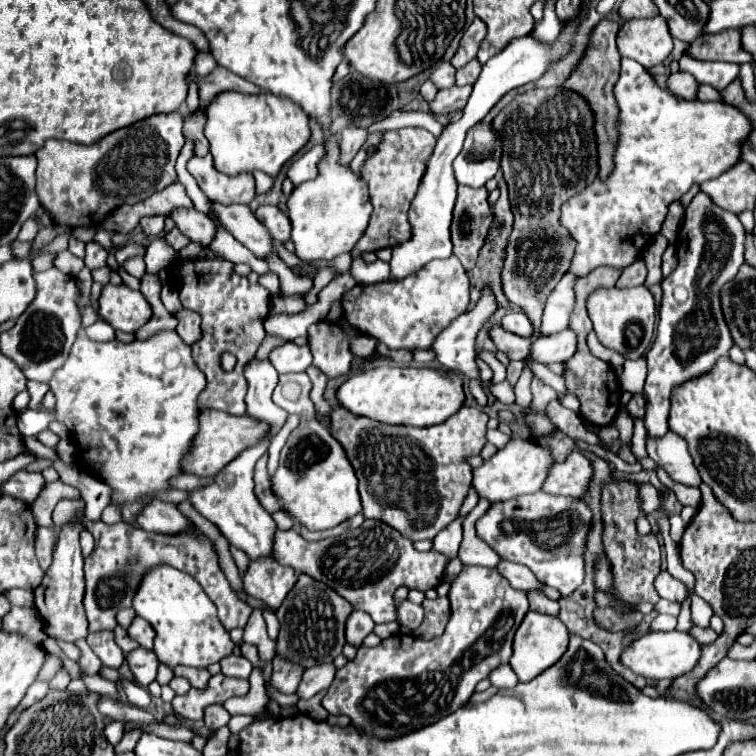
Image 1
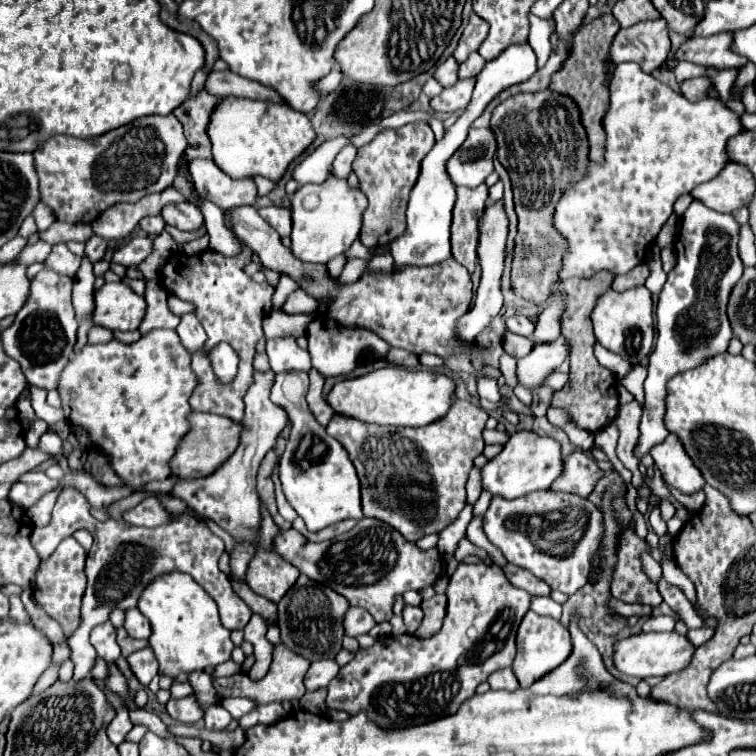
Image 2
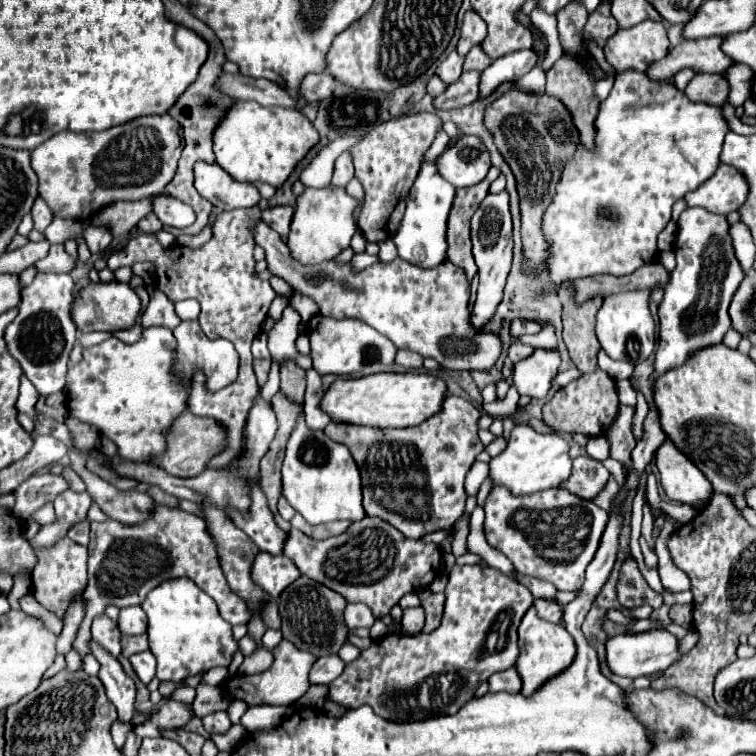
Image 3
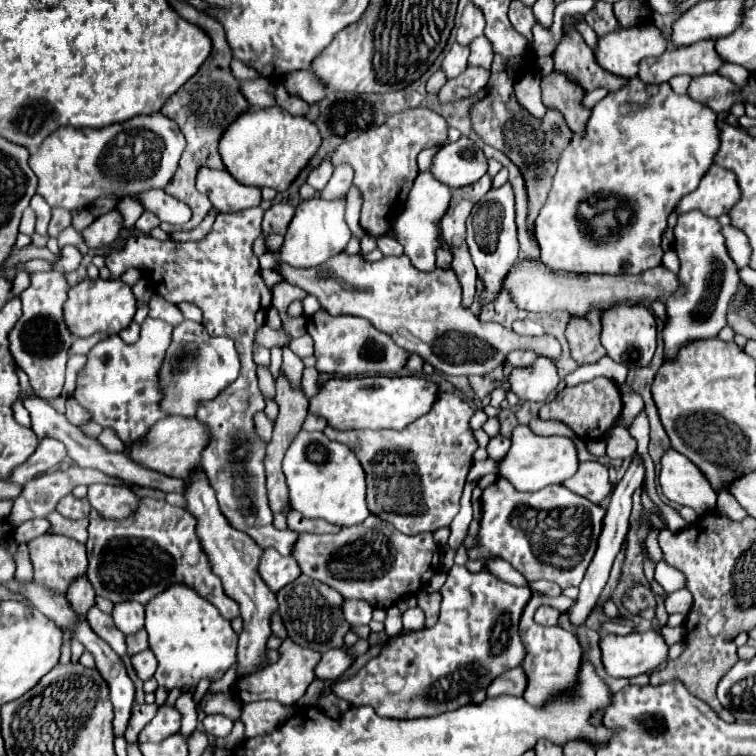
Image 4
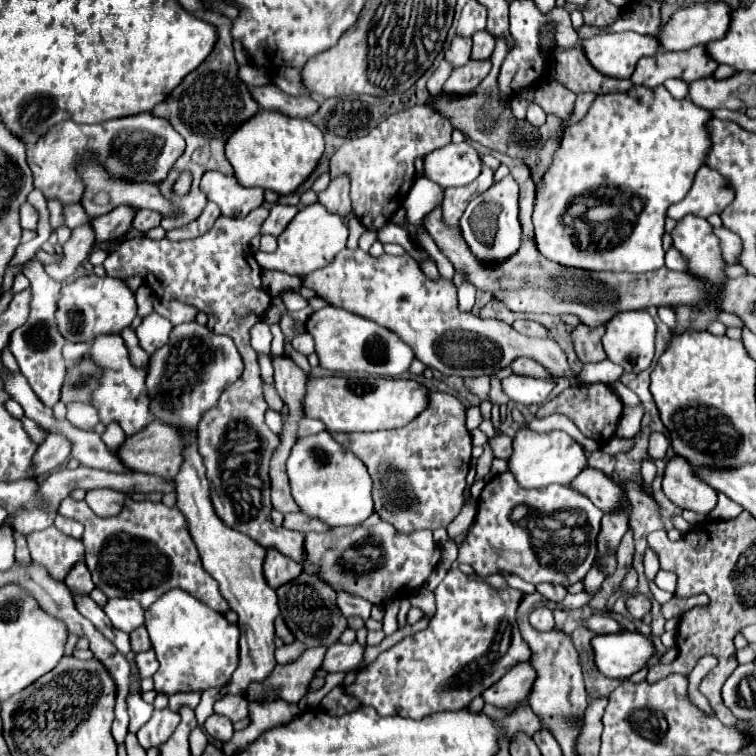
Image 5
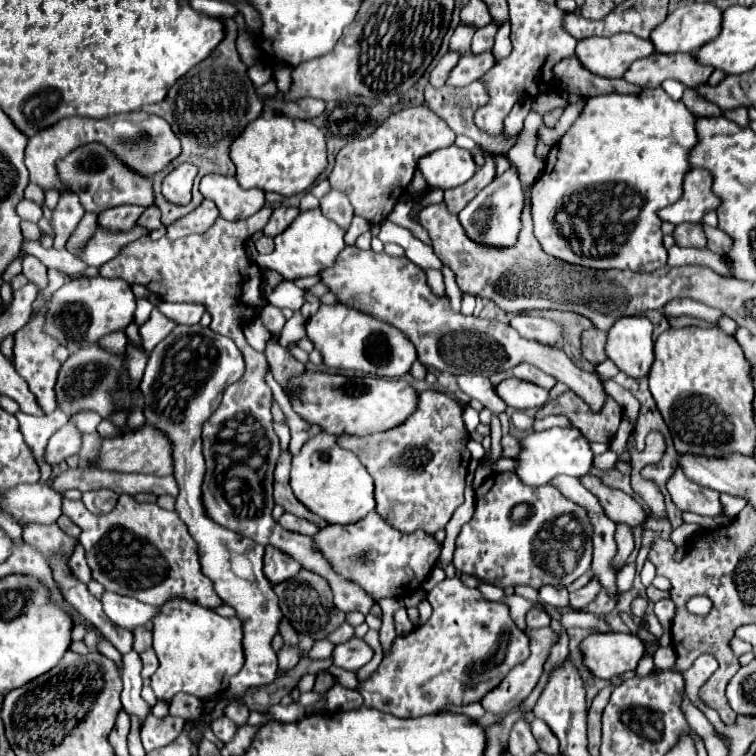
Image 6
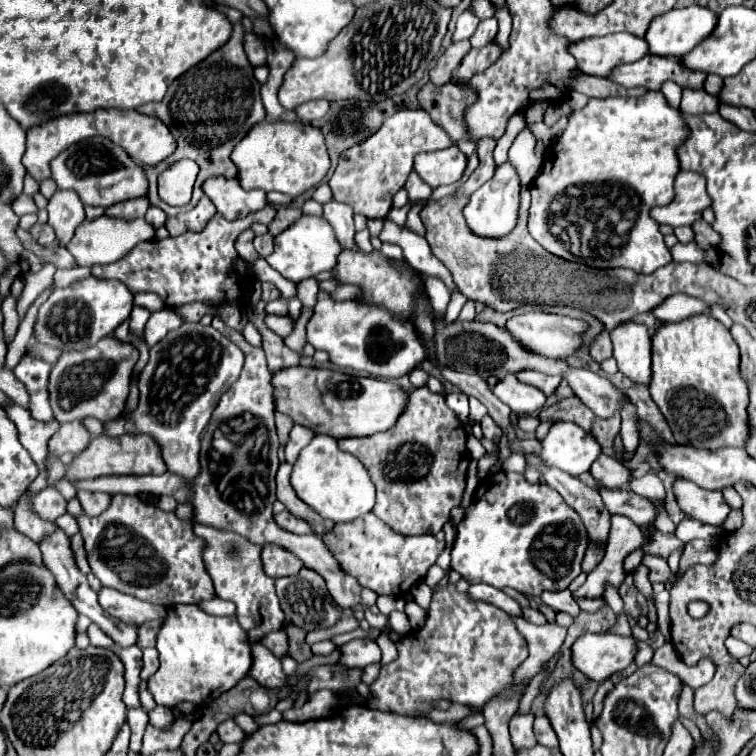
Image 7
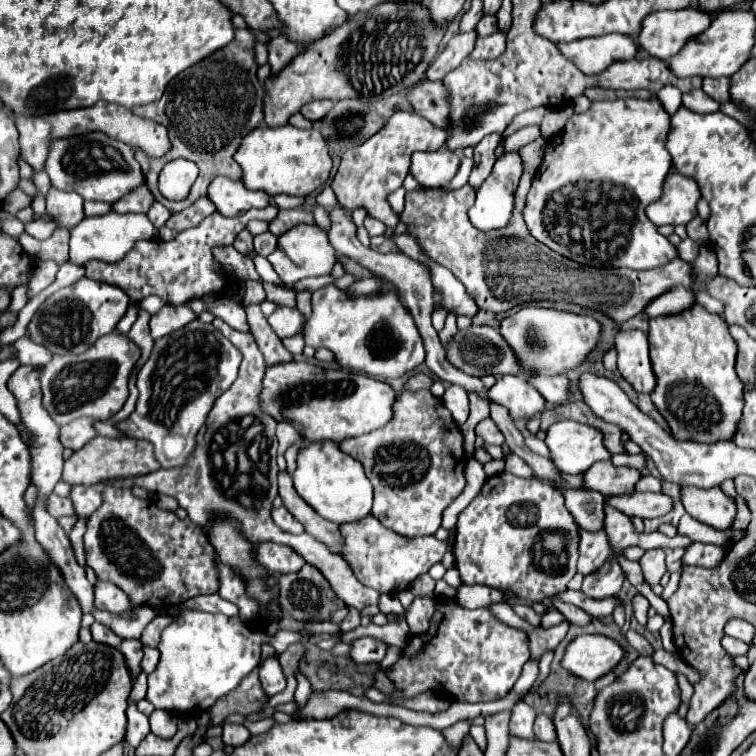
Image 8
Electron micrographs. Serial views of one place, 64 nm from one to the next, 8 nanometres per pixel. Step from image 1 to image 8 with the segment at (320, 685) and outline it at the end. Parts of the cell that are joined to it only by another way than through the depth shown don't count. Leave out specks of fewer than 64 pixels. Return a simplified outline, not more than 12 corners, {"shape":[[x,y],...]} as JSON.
{"shape":[[364,636],[352,642],[356,664],[378,664],[388,650],[386,642]]}

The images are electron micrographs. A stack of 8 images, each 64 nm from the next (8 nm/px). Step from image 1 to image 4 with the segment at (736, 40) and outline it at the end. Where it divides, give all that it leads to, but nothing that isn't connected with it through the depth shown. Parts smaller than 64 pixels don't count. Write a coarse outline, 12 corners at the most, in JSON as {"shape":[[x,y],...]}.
{"shape":[[714,40],[668,48],[640,62],[638,78],[662,84],[680,74],[714,74]]}

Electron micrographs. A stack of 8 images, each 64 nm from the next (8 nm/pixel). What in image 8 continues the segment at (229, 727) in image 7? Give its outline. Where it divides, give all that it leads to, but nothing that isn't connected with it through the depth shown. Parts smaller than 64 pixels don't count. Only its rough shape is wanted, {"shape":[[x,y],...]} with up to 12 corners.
{"shape":[[226,722],[222,740],[238,748],[250,740],[242,724]]}

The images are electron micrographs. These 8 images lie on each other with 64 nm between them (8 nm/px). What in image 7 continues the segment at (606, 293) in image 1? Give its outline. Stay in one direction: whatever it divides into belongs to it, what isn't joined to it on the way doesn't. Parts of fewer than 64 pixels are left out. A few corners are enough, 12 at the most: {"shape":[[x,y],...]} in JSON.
{"shape":[[626,322],[610,332],[618,370],[650,386],[650,334]]}

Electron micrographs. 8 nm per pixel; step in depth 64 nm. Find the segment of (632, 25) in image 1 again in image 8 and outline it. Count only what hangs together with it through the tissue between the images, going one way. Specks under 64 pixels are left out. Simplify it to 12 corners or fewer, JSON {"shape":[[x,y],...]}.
{"shape":[[611,33],[558,42],[564,58],[584,74],[632,60],[636,42]]}

